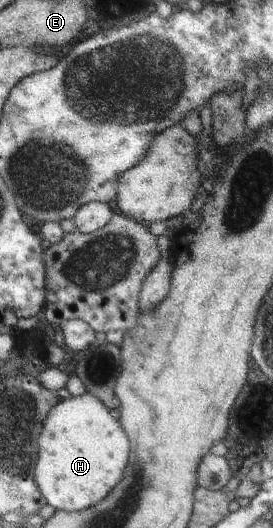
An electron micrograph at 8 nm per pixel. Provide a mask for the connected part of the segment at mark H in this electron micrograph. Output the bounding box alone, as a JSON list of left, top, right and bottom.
[34,393,129,512]

